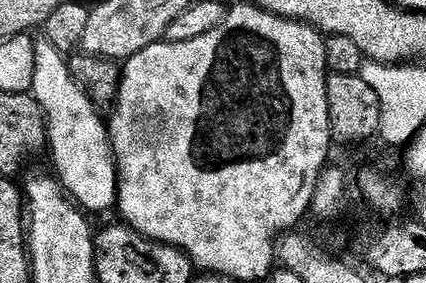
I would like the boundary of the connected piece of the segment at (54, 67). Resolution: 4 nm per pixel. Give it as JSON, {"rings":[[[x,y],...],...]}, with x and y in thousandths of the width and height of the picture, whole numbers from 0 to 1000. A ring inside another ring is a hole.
{"rings":[[[106,134],[82,141],[82,187],[87,191],[87,247],[80,251],[73,325],[82,360],[101,396],[101,424],[110,435],[110,523],[120,565],[129,576],[127,618],[148,657],[148,675],[197,753],[251,749],[272,731],[279,700],[279,608],[270,597],[270,555],[261,548],[261,484],[254,442],[237,413],[235,385],[223,378],[200,318],[171,276],[164,223],[153,208],[150,187],[124,163]]]}

